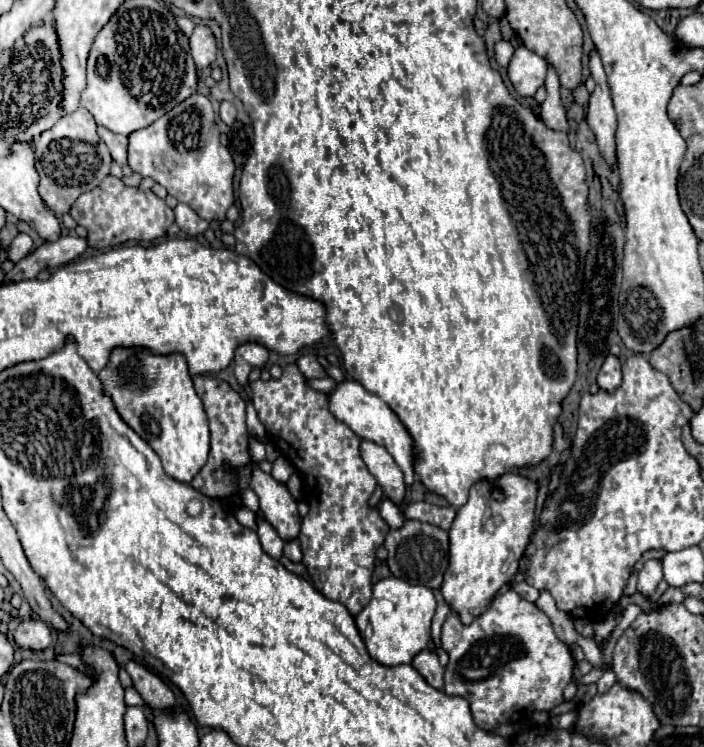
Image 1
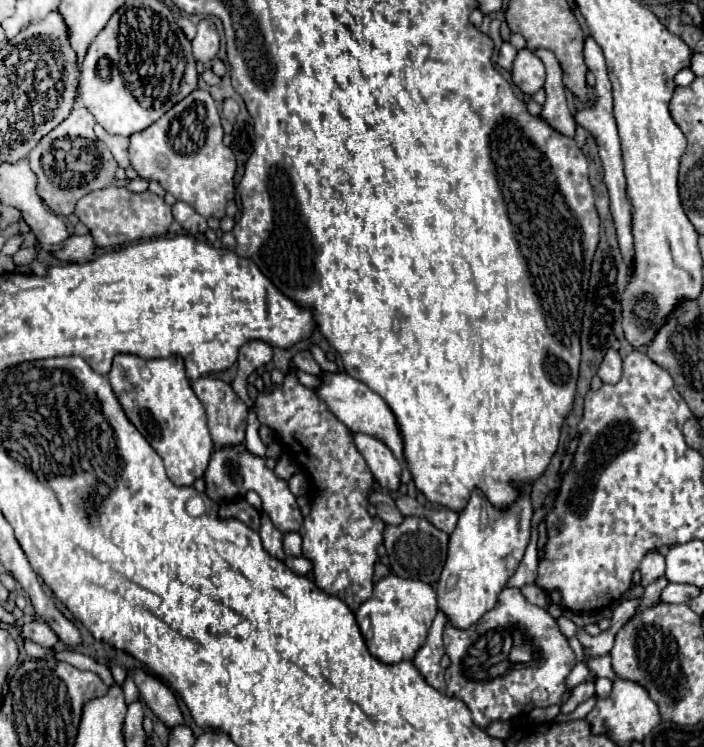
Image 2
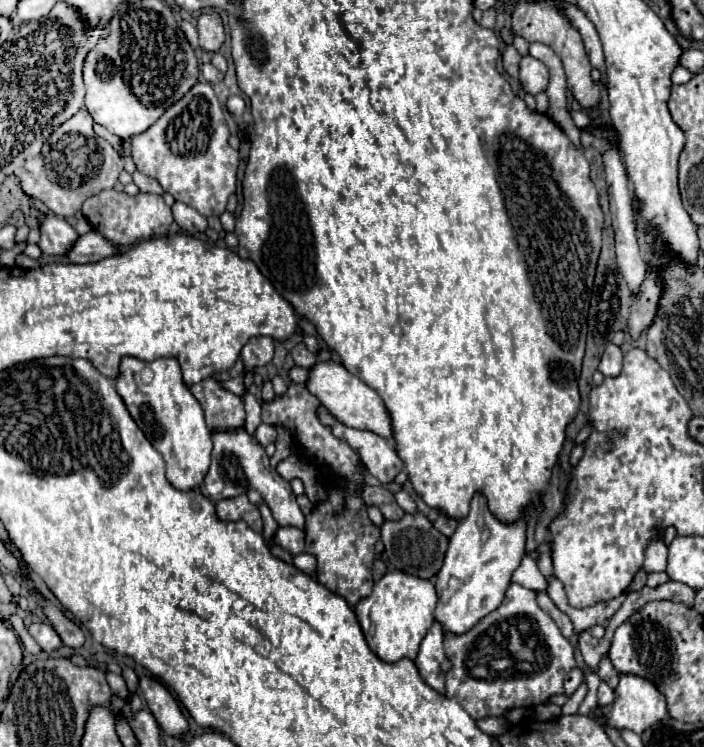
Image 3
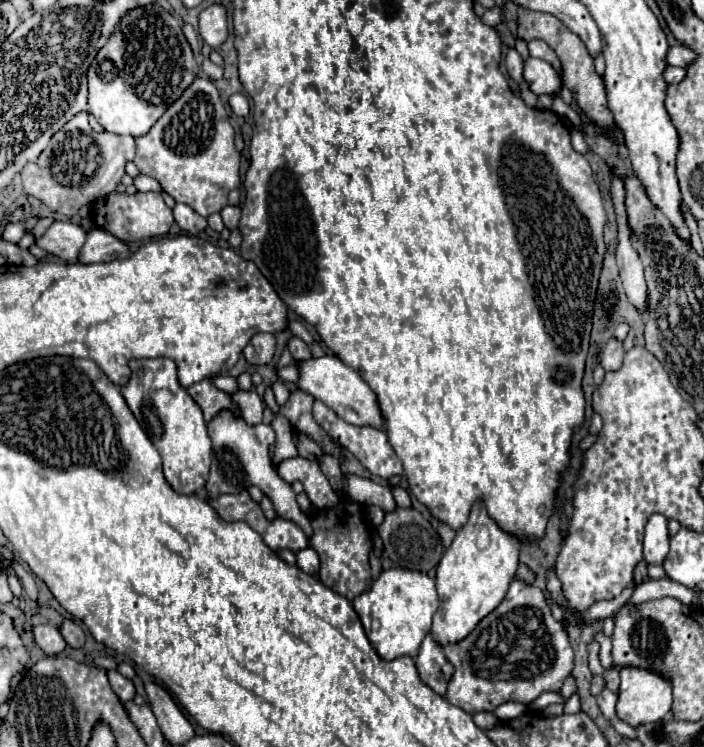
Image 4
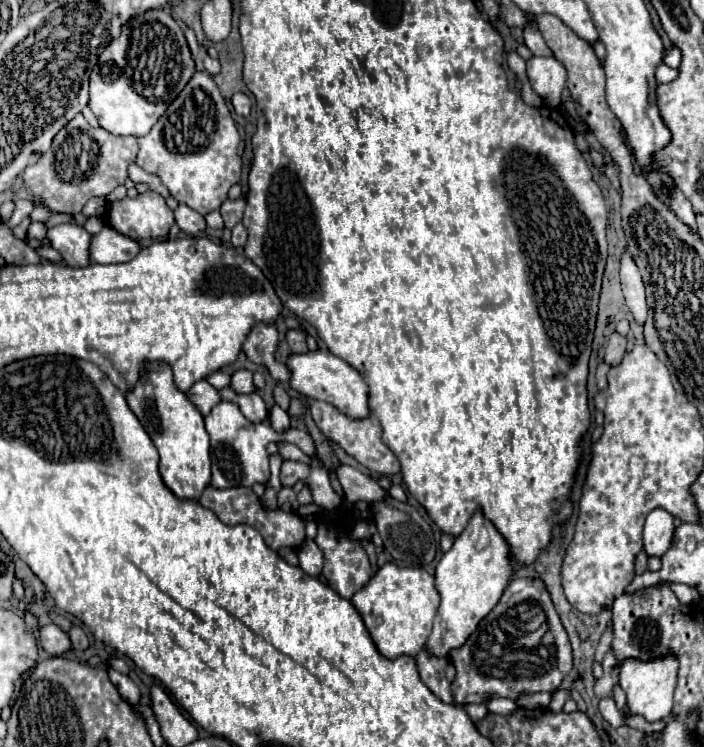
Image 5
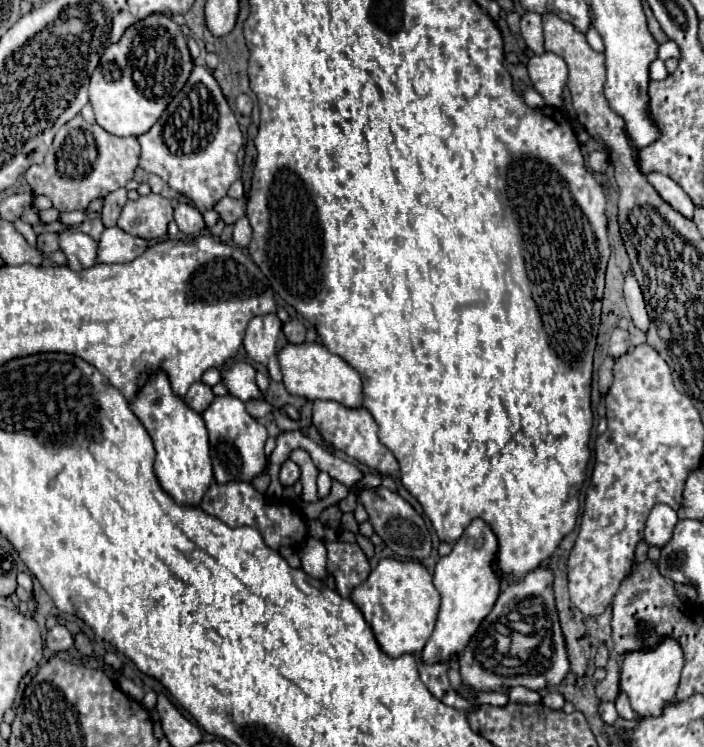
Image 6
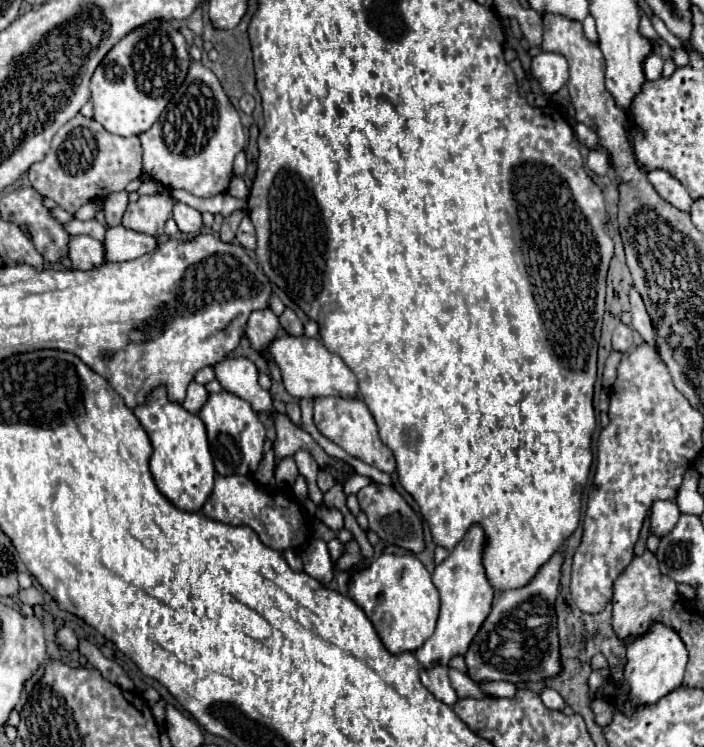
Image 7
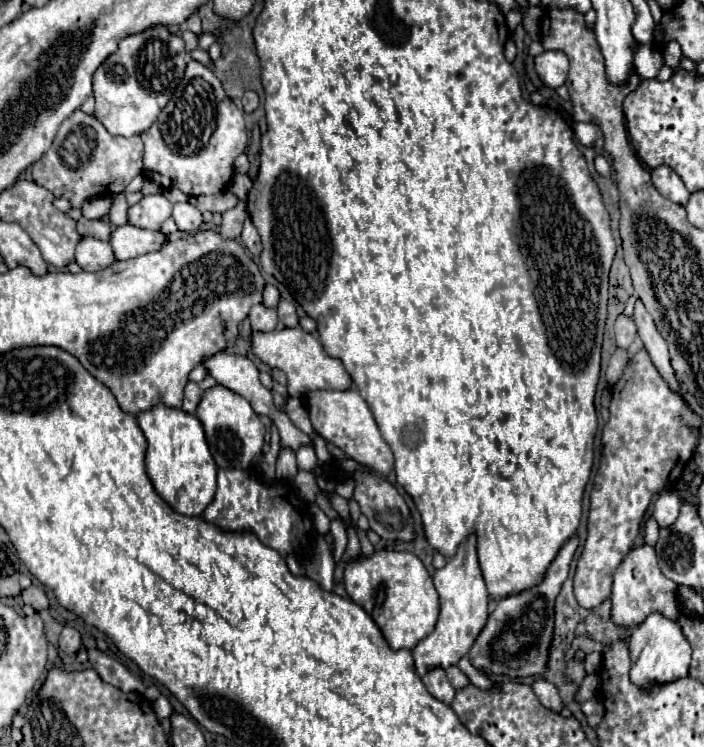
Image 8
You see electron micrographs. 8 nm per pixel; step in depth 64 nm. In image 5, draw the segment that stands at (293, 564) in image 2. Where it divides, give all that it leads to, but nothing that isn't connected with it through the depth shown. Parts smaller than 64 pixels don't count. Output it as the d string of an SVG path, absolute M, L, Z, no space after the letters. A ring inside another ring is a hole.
M306 540L306 542L300 546L300 550L298 550L298 560L300 560L300 568L302 568L306 574L310 574L310 576L320 576L324 558L322 558L322 552L320 552L320 548L316 546L314 540Z

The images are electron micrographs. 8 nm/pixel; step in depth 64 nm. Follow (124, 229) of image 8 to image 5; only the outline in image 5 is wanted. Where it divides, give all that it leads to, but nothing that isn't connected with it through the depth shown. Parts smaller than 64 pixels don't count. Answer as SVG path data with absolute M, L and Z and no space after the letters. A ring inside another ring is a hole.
M104 226L90 242L90 260L98 264L116 264L128 262L140 252L138 242L128 236L118 234L114 228Z

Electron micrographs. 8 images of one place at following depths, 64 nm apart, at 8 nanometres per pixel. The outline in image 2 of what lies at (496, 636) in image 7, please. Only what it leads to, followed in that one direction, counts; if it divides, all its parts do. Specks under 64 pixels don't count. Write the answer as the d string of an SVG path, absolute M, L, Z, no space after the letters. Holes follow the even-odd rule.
M518 588L502 590L498 604L468 630L460 630L448 622L444 626L444 648L450 656L450 666L446 668L446 694L464 700L472 712L474 724L482 730L496 720L512 720L528 708L548 708L560 704L560 698L566 692L566 676L576 664L574 652L558 630L556 620L540 606L530 604Z

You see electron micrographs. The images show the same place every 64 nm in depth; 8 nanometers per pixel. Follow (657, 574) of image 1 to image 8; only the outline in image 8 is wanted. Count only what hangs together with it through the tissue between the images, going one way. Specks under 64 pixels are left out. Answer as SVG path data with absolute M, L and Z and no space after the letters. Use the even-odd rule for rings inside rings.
M672 490L658 496L658 500L654 502L652 516L660 528L668 528L668 524L676 522L678 512L680 512L680 500L678 500L678 494Z

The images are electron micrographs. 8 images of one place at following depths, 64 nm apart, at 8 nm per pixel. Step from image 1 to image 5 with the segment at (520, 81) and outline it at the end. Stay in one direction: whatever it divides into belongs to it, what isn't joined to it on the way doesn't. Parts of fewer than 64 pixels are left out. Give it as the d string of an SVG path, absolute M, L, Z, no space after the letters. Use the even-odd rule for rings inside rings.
M532 56L526 62L526 74L534 92L550 106L560 104L560 94L566 84L566 68L556 58Z

